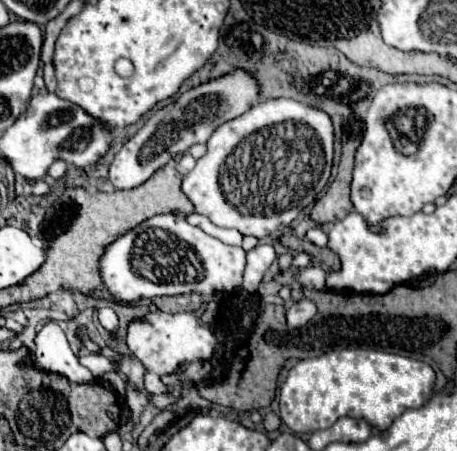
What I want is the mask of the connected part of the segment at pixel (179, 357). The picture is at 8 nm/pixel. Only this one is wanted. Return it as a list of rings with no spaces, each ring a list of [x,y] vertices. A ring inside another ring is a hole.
[[[150,310],[144,322],[132,322],[128,328],[128,348],[146,368],[146,388],[152,394],[164,394],[166,386],[160,380],[164,374],[176,372],[186,362],[210,360],[216,344],[214,332],[206,330],[194,312],[168,314],[162,310]]]

